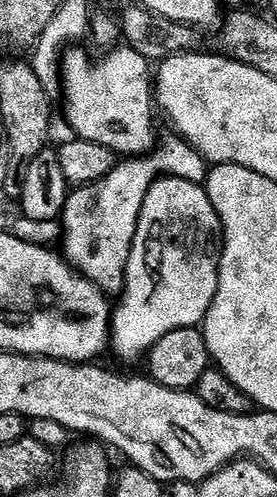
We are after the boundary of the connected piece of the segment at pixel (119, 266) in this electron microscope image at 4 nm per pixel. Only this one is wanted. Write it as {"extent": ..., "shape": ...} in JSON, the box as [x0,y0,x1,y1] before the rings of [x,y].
{"extent":[63,136,207,296],"shape":[[[179,136],[165,138],[155,149],[140,158],[118,161],[103,180],[74,189],[66,197],[63,211],[65,222],[64,257],[81,277],[97,286],[106,296],[120,295],[125,288],[125,273],[143,208],[143,200],[159,178],[182,178],[188,182],[204,183],[207,163],[197,150]]]}

